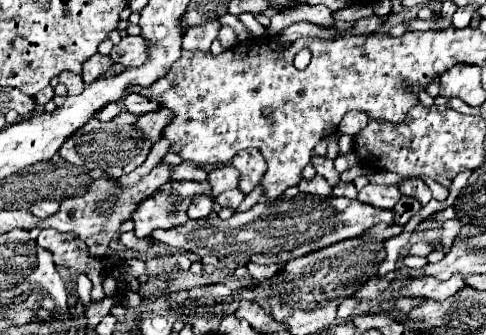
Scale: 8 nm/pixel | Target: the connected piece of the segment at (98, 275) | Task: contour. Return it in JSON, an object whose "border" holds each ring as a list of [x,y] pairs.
{"border":[[[44,229],[38,235],[38,245],[42,249],[48,249],[54,255],[54,263],[62,267],[72,267],[82,275],[88,275],[90,281],[94,283],[92,295],[94,299],[102,299],[102,281],[106,275],[104,265],[98,259],[88,257],[88,247],[78,239],[68,233],[58,233],[54,229]]]}

